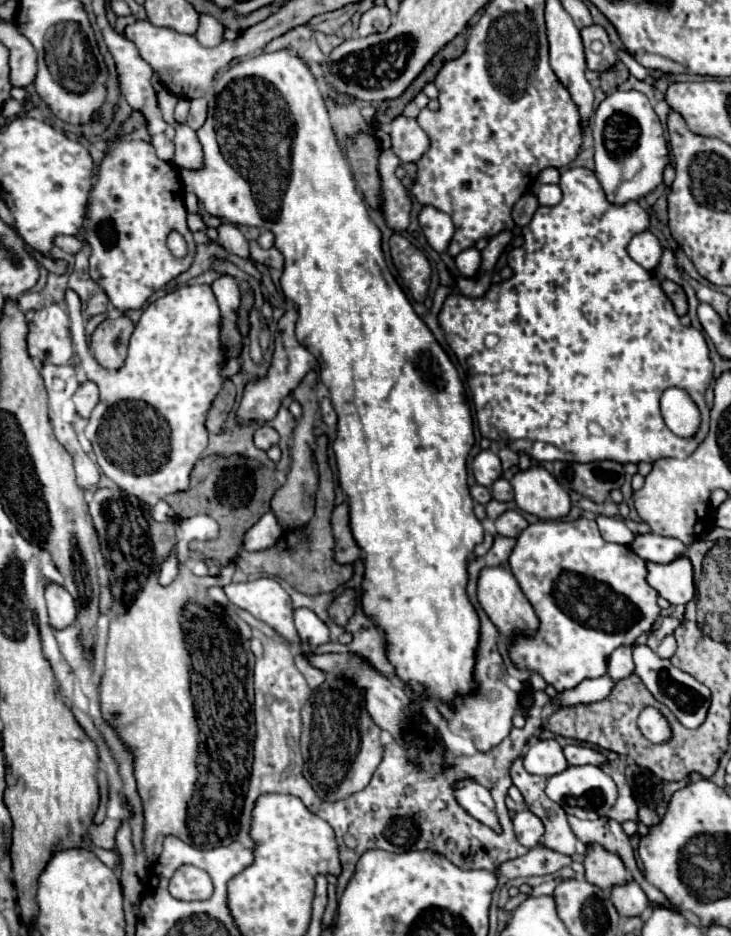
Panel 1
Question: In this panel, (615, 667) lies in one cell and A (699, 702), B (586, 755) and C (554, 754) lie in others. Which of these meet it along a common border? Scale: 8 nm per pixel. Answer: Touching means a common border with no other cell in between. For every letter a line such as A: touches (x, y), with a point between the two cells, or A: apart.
A: touches (632, 659)
B: apart
C: apart

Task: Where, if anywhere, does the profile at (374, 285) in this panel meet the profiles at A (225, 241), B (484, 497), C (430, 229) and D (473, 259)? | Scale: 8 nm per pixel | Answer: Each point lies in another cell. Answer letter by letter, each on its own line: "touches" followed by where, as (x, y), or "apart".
A: touches (233, 224)
B: touches (471, 496)
C: apart
D: apart

